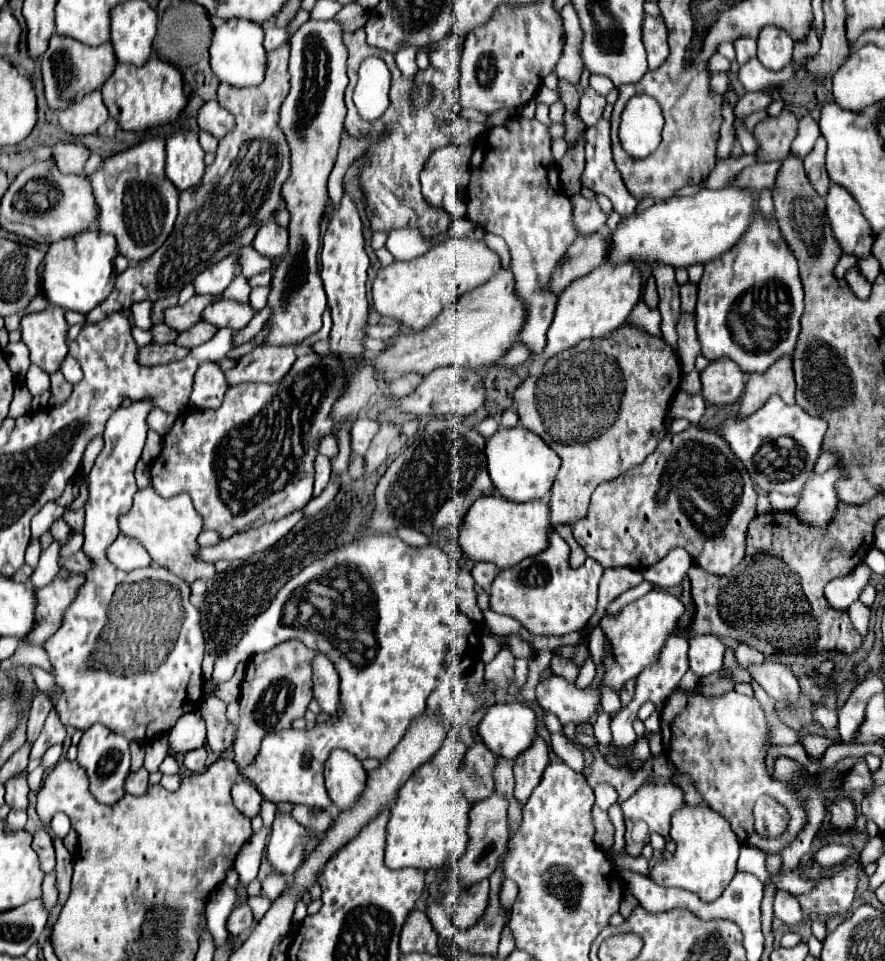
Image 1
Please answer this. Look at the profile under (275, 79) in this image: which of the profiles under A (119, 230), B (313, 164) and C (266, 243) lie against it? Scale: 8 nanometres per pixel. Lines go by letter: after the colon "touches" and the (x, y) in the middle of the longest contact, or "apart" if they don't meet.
A: touches (167, 237)
B: touches (279, 125)
C: touches (258, 228)

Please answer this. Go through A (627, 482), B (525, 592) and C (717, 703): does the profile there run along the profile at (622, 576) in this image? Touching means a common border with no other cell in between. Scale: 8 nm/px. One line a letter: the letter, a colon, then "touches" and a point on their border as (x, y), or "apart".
A: touches (623, 566)
B: touches (597, 597)
C: apart

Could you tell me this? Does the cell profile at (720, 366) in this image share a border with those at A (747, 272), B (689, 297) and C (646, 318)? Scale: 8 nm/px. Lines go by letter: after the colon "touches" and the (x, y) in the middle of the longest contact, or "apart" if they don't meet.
A: touches (733, 362)
B: apart
C: apart

